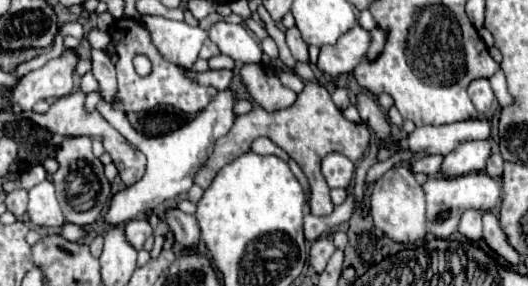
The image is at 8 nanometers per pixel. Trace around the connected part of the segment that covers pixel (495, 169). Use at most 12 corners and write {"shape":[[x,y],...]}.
{"shape":[[493,153],[485,169],[493,179],[503,173],[503,157]]}

